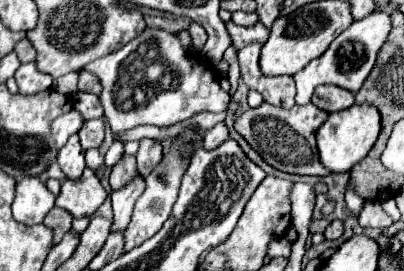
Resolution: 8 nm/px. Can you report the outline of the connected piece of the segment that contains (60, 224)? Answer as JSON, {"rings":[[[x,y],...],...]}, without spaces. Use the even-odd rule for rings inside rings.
{"rings":[[[52,208],[52,210],[48,212],[48,216],[44,218],[44,224],[46,224],[46,226],[52,226],[52,230],[54,230],[54,242],[58,242],[58,240],[62,238],[62,234],[70,230],[72,220],[74,220],[74,218],[72,218],[66,210]]]}

